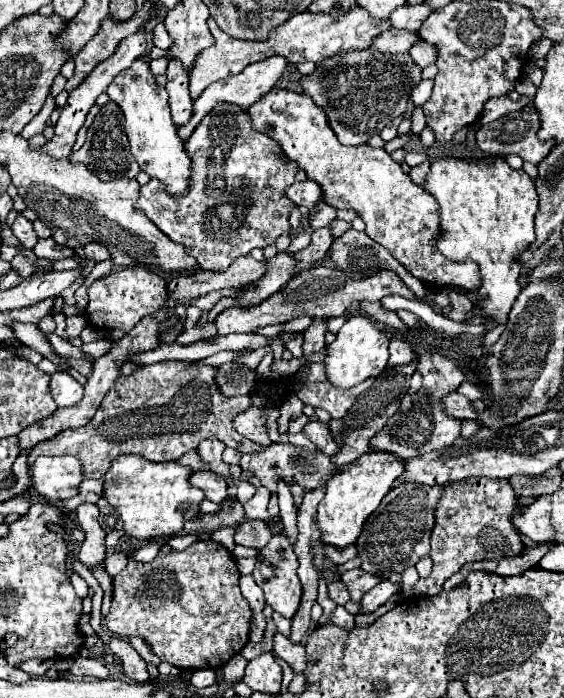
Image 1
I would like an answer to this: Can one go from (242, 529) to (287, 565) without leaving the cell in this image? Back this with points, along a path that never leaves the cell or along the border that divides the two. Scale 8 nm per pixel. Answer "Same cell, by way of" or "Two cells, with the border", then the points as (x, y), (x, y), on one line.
Two cells, with the border (260, 551), (269, 543), (269, 540), (274, 536)

